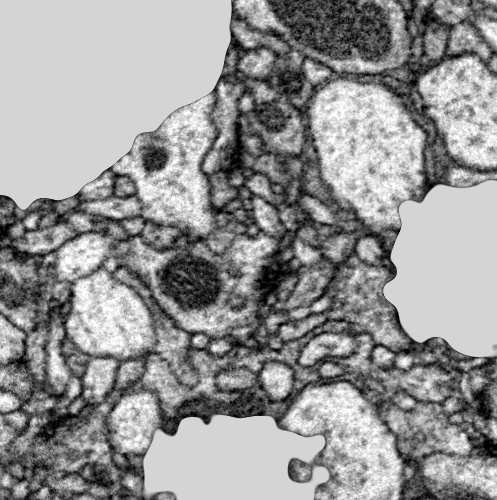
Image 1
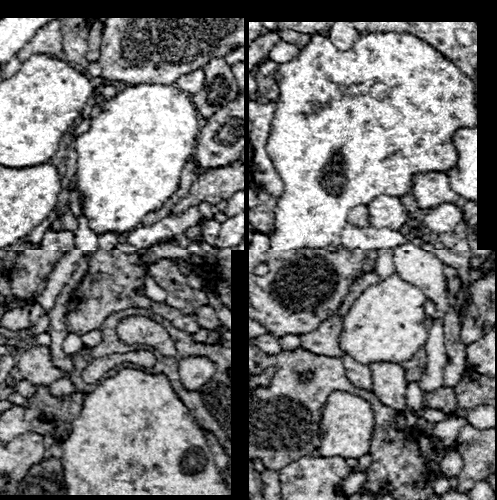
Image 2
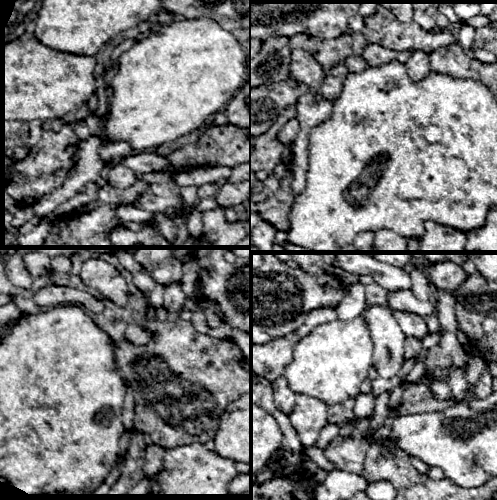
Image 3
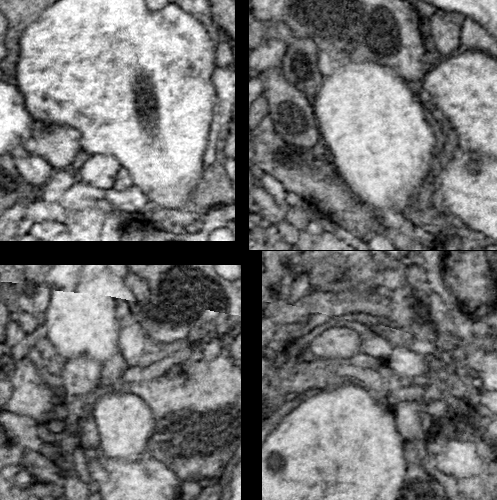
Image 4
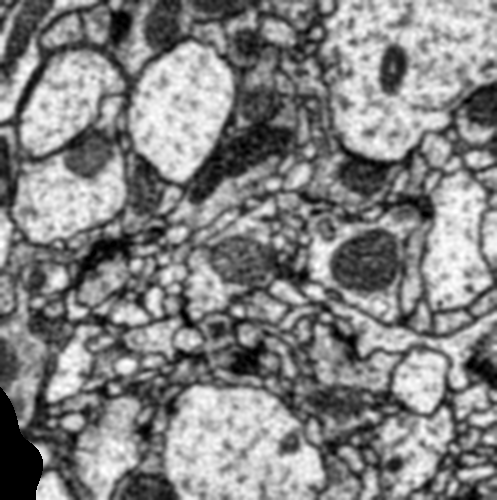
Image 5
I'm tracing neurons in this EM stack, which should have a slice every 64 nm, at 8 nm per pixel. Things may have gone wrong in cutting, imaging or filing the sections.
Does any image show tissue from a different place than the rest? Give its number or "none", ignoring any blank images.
none

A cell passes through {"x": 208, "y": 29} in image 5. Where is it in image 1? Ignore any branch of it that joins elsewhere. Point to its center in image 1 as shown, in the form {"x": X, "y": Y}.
{"x": 315, "y": 74}

